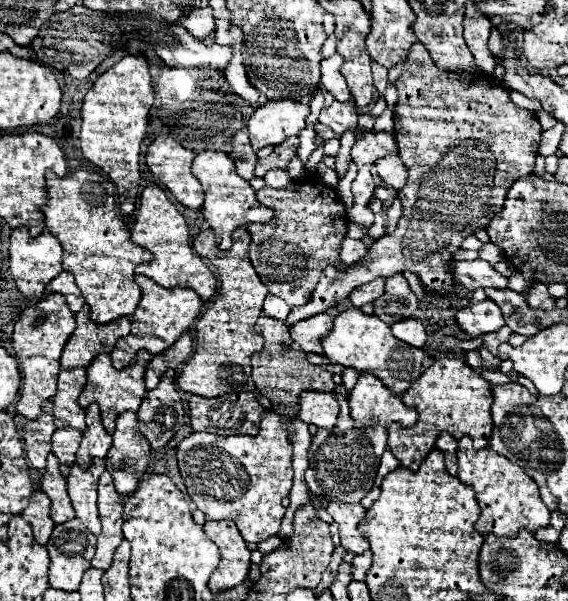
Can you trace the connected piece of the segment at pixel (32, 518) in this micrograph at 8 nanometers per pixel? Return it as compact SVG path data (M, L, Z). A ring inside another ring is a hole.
M33 492L29 506L21 512L21 518L31 524L33 536L39 544L47 544L51 530L55 526L49 516L49 510L51 510L51 500L43 492Z

